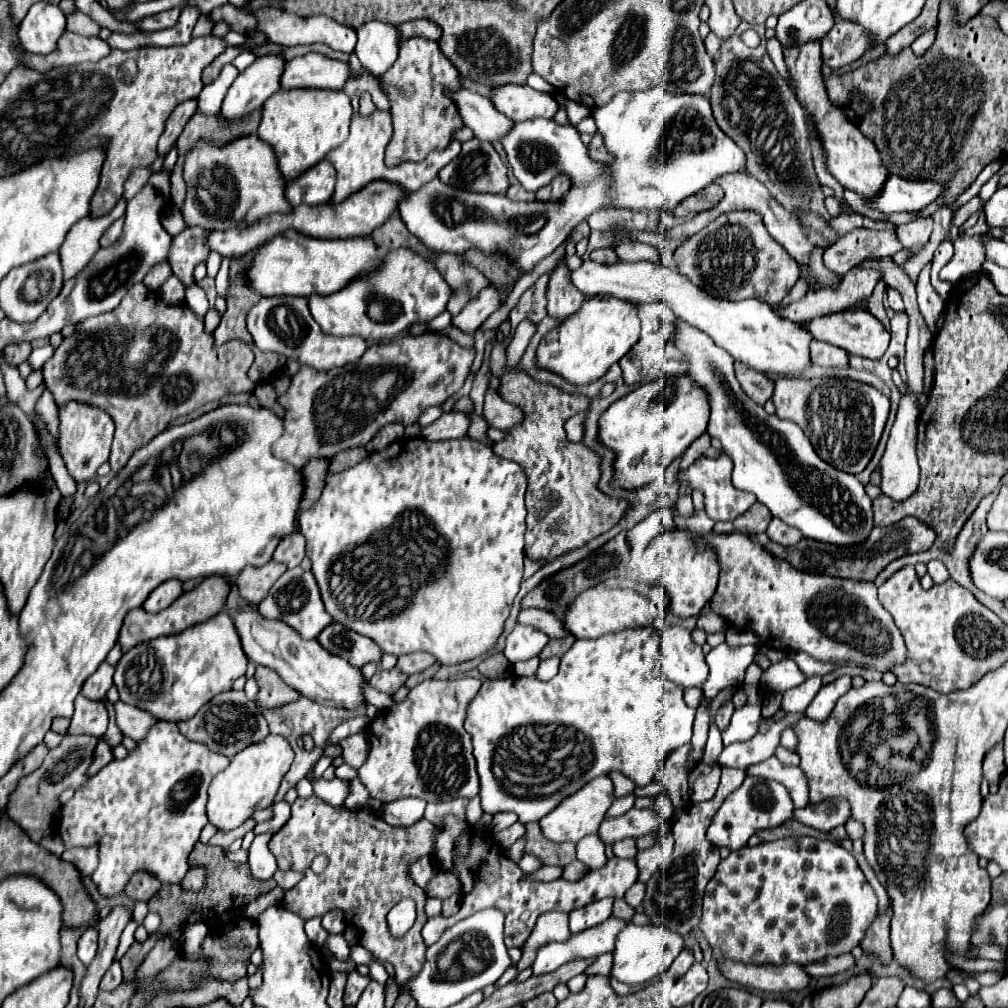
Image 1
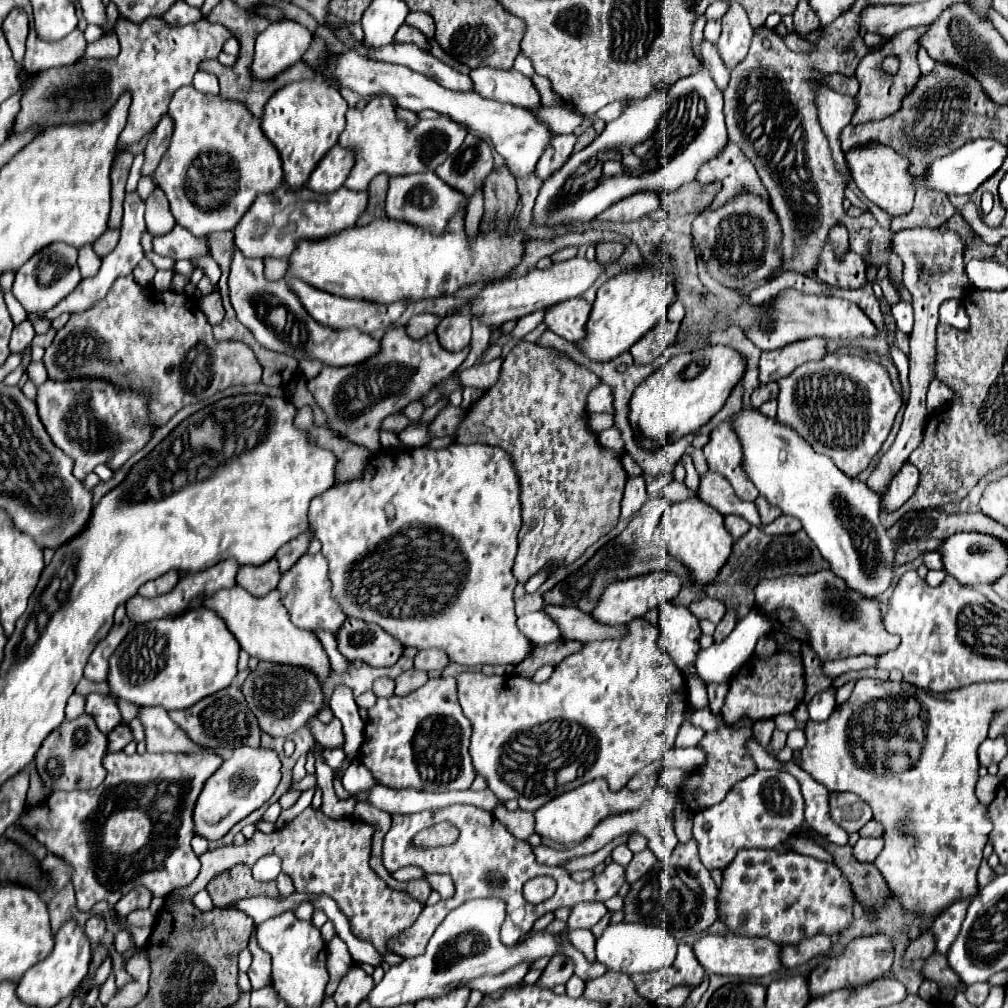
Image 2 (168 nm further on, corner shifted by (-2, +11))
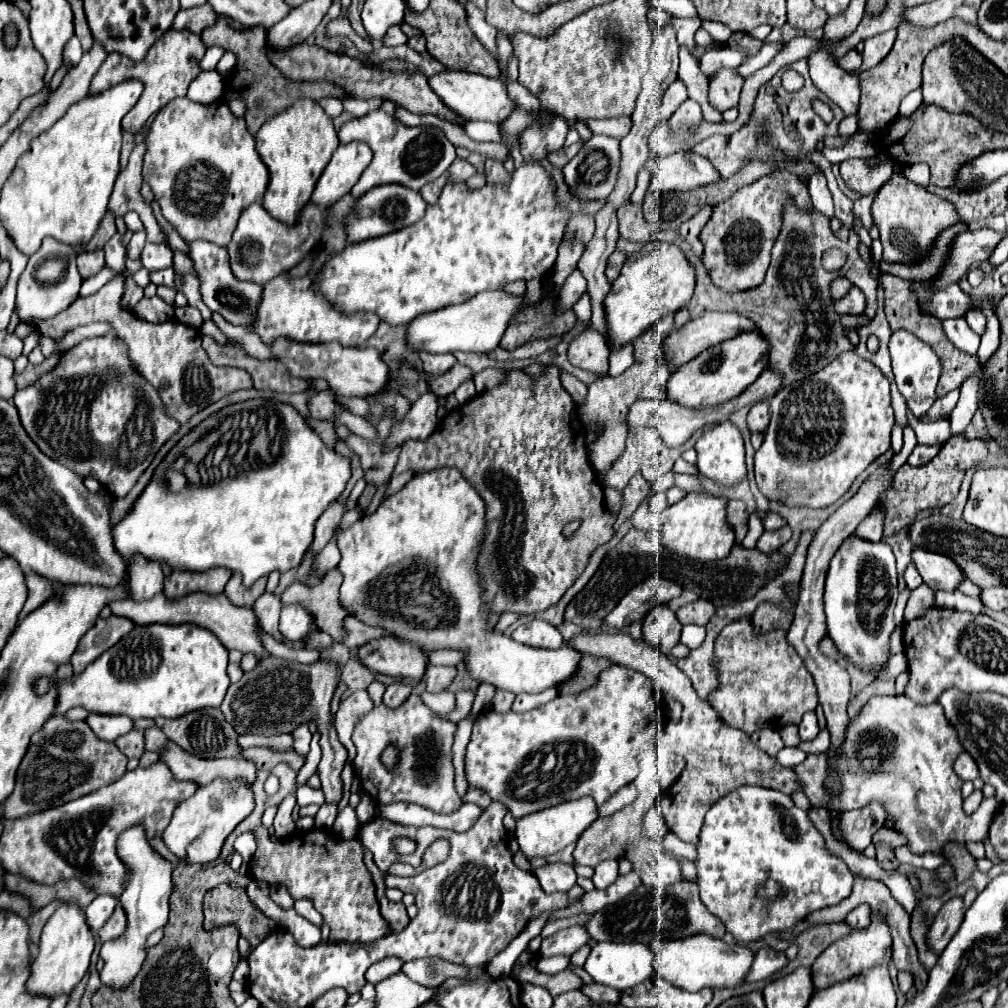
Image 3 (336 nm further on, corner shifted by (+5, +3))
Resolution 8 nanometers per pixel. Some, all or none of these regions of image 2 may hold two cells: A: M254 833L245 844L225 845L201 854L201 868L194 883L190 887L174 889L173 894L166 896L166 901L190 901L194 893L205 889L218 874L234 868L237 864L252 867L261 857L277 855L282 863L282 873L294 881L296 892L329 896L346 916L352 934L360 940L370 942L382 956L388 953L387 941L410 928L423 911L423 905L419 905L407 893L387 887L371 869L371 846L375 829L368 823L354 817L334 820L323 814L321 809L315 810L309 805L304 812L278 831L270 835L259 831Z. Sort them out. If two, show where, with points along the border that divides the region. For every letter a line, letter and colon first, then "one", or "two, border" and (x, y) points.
A: one

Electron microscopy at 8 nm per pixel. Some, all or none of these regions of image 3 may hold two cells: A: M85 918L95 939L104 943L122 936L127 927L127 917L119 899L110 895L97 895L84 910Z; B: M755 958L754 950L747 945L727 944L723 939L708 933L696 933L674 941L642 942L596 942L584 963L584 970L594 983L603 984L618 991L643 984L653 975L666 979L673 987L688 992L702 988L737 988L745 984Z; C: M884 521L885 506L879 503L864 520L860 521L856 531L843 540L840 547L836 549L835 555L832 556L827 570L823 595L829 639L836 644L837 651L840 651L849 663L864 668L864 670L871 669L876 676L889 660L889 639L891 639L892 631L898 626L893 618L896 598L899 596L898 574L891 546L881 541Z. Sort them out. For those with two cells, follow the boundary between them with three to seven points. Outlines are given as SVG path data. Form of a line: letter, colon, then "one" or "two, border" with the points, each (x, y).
A: two, border (118, 902), (97, 931), (99, 938)
B: two, border (649, 944), (654, 956), (652, 963), (654, 974)
C: two, border (853, 533), (872, 541), (880, 541)

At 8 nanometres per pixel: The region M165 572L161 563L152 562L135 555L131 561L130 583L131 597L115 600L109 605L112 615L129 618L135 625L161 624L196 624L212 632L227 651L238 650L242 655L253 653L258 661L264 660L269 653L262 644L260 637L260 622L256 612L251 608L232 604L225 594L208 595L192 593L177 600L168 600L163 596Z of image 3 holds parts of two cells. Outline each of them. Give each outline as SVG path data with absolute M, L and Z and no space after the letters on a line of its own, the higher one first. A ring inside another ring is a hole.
M135 555L131 561L130 583L131 598L135 601L149 600L163 594L165 572L161 563L152 562Z
M192 593L177 600L168 600L163 594L153 596L149 600L135 601L131 597L124 600L115 600L109 605L112 615L129 618L135 625L161 624L196 624L205 630L212 632L227 651L238 650L242 655L253 653L258 661L264 660L269 653L266 646L262 644L260 637L260 622L256 612L251 608L236 606L232 604L225 594L208 595L203 593Z

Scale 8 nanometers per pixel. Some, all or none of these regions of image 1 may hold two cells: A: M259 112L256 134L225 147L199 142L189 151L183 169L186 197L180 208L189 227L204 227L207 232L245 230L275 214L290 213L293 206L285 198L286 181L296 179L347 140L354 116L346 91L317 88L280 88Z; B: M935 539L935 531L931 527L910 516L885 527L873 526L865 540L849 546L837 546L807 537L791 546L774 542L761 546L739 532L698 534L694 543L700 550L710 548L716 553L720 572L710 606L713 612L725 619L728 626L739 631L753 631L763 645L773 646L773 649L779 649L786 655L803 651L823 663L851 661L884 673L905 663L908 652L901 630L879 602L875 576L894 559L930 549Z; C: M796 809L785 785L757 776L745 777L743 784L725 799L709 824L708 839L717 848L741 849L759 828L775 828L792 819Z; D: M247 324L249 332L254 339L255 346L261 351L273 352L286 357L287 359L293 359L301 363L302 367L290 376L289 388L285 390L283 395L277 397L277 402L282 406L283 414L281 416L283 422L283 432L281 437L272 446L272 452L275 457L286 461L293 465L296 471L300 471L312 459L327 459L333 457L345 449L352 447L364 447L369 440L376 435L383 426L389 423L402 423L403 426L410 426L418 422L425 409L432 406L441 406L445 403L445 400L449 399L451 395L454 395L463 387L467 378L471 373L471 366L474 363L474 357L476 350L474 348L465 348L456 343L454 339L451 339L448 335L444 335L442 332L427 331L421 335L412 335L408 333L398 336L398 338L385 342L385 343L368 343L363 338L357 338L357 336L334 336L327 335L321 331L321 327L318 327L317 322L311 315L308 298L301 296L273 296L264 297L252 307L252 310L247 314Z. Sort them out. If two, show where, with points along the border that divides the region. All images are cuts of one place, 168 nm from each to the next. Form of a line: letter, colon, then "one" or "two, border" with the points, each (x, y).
A: two, border (256, 134), (272, 149), (278, 170), (286, 180)
B: two, border (765, 546), (766, 550), (780, 558), (784, 558), (795, 567), (810, 573), (873, 581)
C: one
D: two, border (369, 343), (356, 360), (343, 366), (327, 370), (318, 370), (304, 364), (302, 366)

